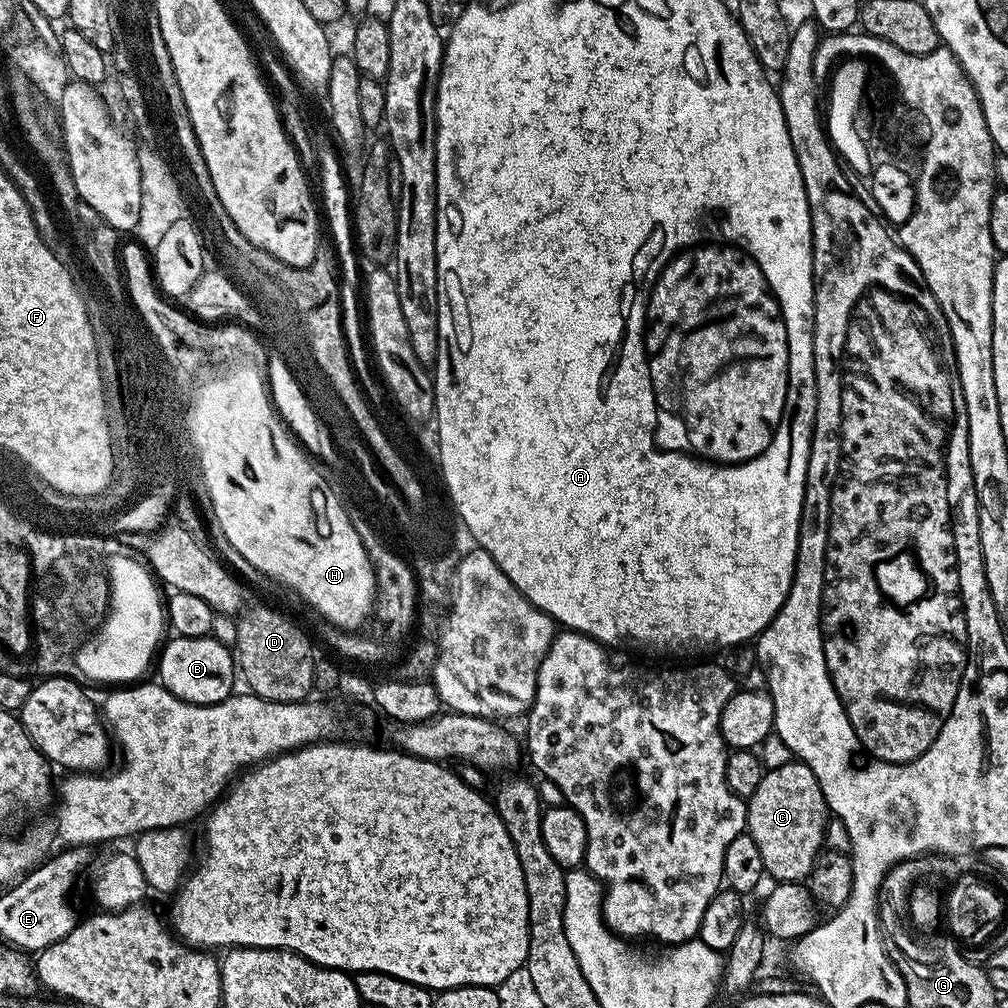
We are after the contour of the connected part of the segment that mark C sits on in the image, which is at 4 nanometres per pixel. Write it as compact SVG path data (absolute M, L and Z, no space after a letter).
M799 762L769 767L758 790L747 797L746 835L758 842L762 866L773 881L803 881L812 875L824 844L824 823L830 820L828 804L814 778L814 770Z

